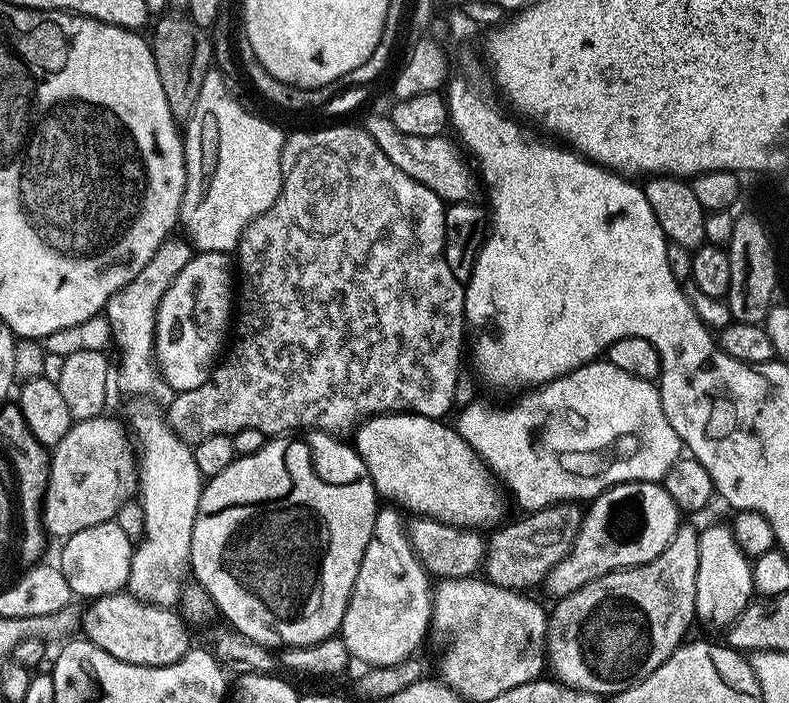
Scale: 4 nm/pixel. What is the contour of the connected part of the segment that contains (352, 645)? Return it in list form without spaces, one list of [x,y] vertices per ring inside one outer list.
[[[384,507],[376,513],[372,537],[339,630],[349,657],[374,668],[397,664],[415,653],[412,651],[430,632],[434,595],[433,581],[412,548],[406,520],[395,512],[395,507]]]

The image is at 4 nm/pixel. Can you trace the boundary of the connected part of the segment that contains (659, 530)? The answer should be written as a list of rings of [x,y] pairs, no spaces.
[[[631,480],[616,484],[587,505],[570,554],[548,572],[546,585],[561,598],[621,568],[637,568],[654,562],[670,546],[681,523],[681,510],[674,498],[666,494],[663,483]]]

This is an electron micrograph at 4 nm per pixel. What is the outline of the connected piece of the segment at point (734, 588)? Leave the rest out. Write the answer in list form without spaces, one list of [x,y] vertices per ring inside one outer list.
[[[727,523],[712,524],[698,532],[698,578],[696,579],[696,620],[727,625],[753,599],[752,565],[740,548],[738,537]]]

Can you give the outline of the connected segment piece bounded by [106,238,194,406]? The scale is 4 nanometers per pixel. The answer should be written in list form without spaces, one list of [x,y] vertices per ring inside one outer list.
[[[169,238],[162,242],[150,260],[137,276],[120,292],[108,299],[106,315],[112,327],[114,348],[120,351],[120,380],[128,392],[149,396],[161,406],[174,402],[177,392],[170,386],[156,360],[156,315],[166,290],[182,274],[186,264],[194,255],[194,249],[187,239]]]

